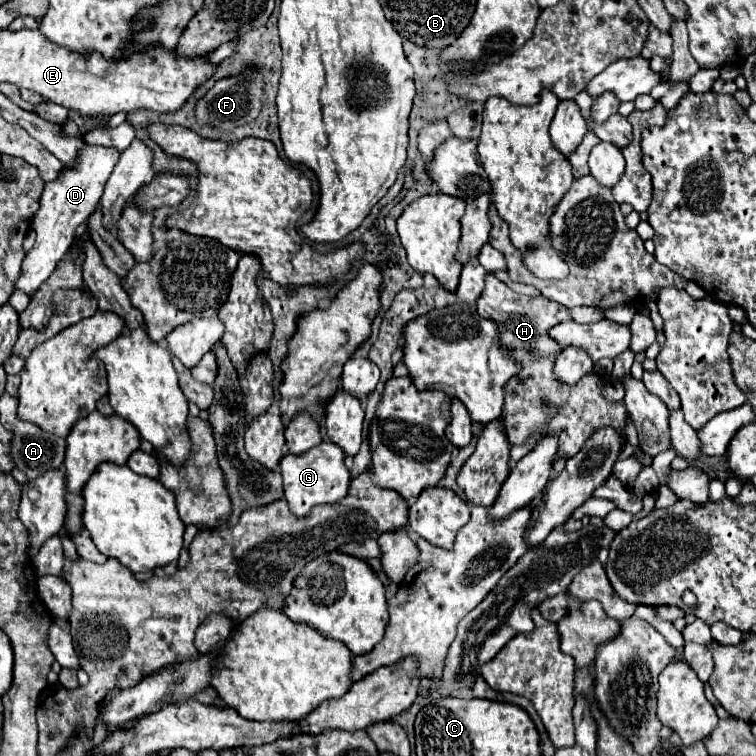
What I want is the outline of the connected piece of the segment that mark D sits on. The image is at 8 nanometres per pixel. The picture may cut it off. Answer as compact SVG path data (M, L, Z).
M83 143L83 147L77 153L75 165L63 167L61 173L53 181L45 183L43 195L41 195L41 207L31 221L31 227L37 233L37 241L35 241L33 249L25 255L21 277L15 283L17 289L21 289L25 293L35 293L41 287L41 283L47 281L47 277L53 273L53 269L61 261L61 257L73 245L77 225L83 225L87 221L87 217L95 211L95 207L103 195L105 181L109 179L119 155L121 153L115 147Z

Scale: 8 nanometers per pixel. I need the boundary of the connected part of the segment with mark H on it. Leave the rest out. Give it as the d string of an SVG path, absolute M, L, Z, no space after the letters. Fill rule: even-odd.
M493 275L485 277L485 289L481 297L477 299L477 313L485 319L499 323L499 337L501 345L509 349L509 357L513 357L521 365L521 373L517 377L511 377L505 385L505 429L511 445L525 445L531 435L537 435L537 441L541 441L547 435L553 435L559 439L559 447L555 453L555 459L569 459L583 443L601 427L613 427L623 437L627 429L627 407L623 401L615 403L603 397L605 379L591 371L587 373L577 385L561 385L553 377L553 361L557 359L557 341L549 337L549 329L553 325L559 325L563 321L571 319L569 309L565 309L561 303L549 301L547 297L527 297L511 291L503 281L499 281ZM549 411L557 411L551 419L547 419Z

